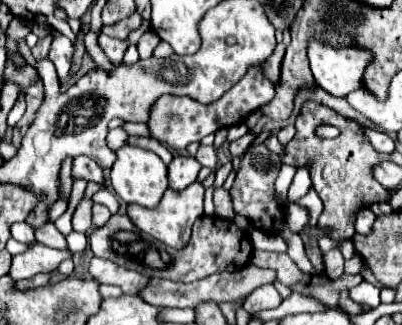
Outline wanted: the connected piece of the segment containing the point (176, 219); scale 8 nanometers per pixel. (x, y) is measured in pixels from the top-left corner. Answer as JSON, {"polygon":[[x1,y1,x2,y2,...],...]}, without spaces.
{"polygon":[[195,181,193,185,189,185,187,189,183,191,173,191,173,189,167,189,161,203,155,207,155,209,145,209,141,205,129,205,127,207,127,215,129,219,139,227,143,229,145,233,149,233,151,237,163,241,165,245,169,247,175,247,175,249,181,249,183,245,187,245,189,241,189,235,191,235,191,225,195,223,197,217,203,215,203,195,205,195,205,187,203,183]]}

